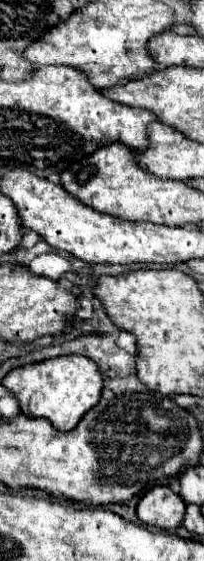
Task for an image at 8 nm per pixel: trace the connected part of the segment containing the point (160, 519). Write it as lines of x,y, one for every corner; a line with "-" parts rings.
154,486
152,490
148,490
136,508
138,518
144,524
166,530
178,528
184,520
184,512
184,500
178,494
174,494
168,486

